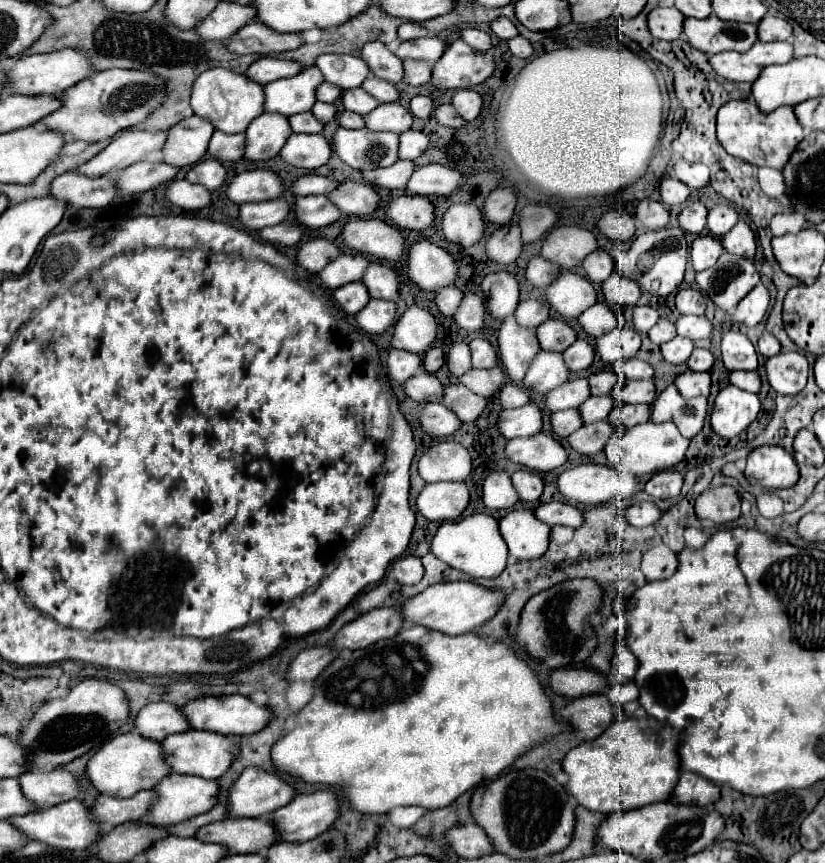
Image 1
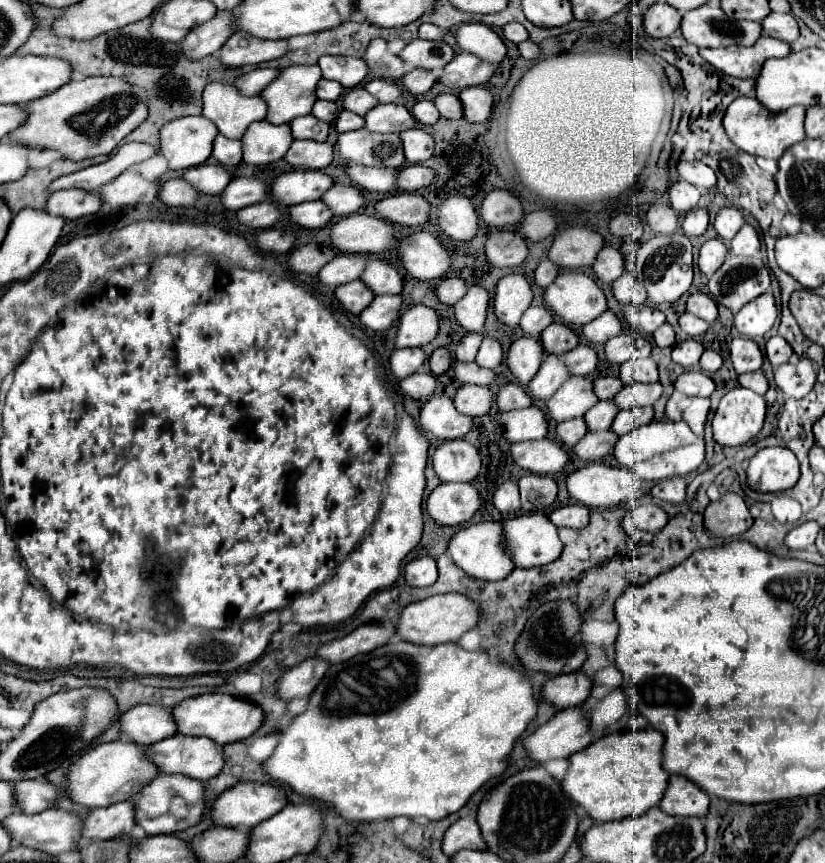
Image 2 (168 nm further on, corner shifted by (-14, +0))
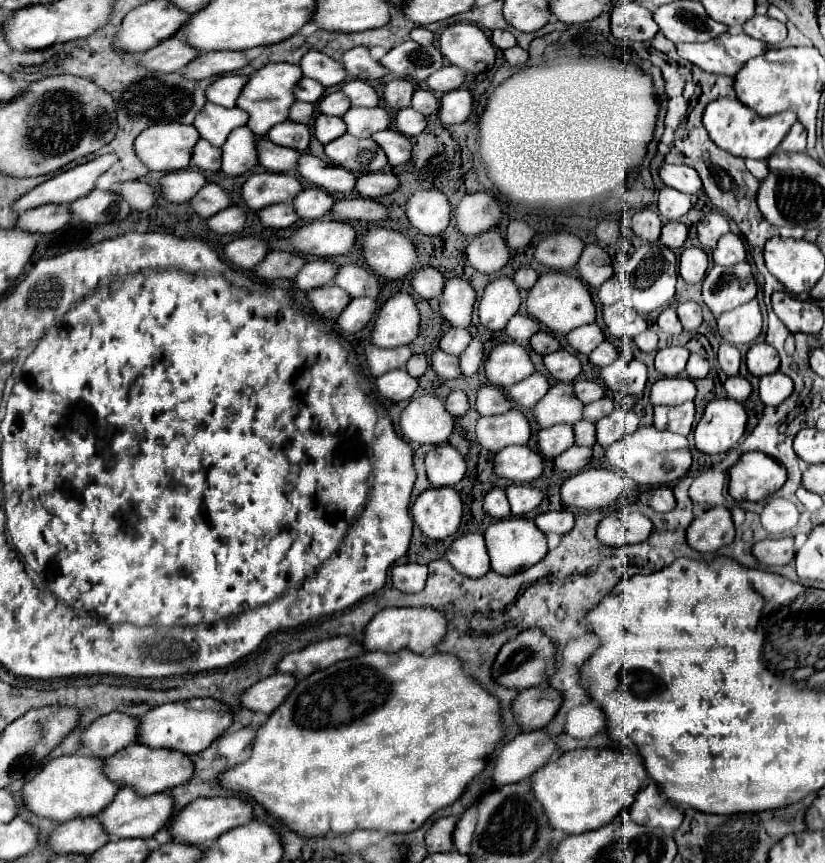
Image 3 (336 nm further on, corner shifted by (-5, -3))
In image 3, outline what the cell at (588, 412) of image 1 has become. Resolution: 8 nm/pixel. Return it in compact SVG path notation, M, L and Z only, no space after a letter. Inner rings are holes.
M580 420L574 424L574 434L578 446L592 446L596 442L596 424L590 420Z

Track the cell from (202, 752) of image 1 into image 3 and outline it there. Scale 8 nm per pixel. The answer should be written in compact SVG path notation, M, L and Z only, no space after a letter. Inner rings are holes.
M130 744L130 748L116 752L104 762L106 762L104 772L110 780L122 786L132 786L138 794L144 794L144 796L172 790L176 786L190 782L194 776L194 762L186 754L178 750L168 750L168 748L150 748L144 744Z

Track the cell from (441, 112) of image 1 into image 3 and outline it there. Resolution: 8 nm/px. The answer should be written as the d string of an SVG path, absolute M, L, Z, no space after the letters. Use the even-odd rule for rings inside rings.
M416 90L412 96L412 108L424 116L438 112L438 98L430 90Z

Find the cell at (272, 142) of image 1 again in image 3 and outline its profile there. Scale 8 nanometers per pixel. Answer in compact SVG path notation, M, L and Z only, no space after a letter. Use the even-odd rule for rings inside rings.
M240 126L230 132L222 146L222 172L228 176L240 176L258 164L258 136L248 126Z

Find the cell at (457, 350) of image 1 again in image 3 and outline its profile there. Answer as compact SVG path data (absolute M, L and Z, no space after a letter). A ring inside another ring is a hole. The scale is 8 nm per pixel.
M450 328L450 330L442 336L442 340L440 340L440 348L442 348L446 354L460 356L460 354L466 350L466 346L470 344L470 340L472 340L472 336L470 336L468 330L464 330L464 328Z

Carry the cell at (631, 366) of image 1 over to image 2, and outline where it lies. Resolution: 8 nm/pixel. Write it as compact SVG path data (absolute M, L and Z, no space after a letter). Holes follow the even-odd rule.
M651 357L645 359L631 359L621 365L621 381L623 385L629 385L633 381L641 383L655 383L657 377L657 363Z

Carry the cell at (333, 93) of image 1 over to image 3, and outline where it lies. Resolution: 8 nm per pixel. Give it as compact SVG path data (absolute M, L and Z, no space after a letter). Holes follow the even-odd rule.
M302 78L302 82L298 82L296 90L294 90L296 98L302 100L302 102L320 102L320 98L324 96L324 86L320 86L316 80L310 80L310 78Z

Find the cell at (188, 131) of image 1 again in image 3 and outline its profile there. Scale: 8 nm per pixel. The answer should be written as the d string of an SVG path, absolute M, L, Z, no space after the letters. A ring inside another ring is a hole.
M158 124L146 128L134 142L138 158L152 172L174 172L190 166L198 130L186 124Z

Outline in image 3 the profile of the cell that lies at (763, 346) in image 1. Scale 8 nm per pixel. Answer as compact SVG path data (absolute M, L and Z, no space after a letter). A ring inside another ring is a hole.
M762 342L762 344L754 344L748 354L746 354L746 364L748 364L748 370L754 374L754 376L766 376L766 374L772 374L778 370L780 366L780 356L778 352L774 352L774 348L770 348L770 344Z

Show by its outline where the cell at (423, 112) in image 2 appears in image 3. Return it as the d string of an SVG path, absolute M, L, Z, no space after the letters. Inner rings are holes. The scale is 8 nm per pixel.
M402 108L396 114L396 130L404 136L418 136L426 128L426 118L414 108Z

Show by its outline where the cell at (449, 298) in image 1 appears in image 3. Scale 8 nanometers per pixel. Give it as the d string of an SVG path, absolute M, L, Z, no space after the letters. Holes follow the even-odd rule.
M420 268L414 272L412 276L412 286L414 286L414 292L420 296L420 298L438 298L442 294L442 288L444 288L444 276L434 270L434 268Z

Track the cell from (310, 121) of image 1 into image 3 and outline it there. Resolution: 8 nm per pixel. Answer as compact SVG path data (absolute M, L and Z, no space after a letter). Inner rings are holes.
M286 120L286 122L280 122L278 126L274 126L268 132L268 138L278 146L288 146L298 152L304 152L310 144L310 128L306 124ZM296 142L302 142L302 144L296 144Z

